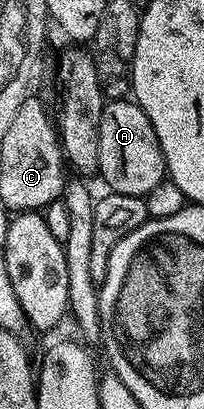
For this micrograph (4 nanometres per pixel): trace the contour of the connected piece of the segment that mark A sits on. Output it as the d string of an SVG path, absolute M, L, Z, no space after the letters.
M107 101L100 116L100 160L98 174L116 194L143 197L156 184L167 177L166 161L160 148L160 140L148 120L148 116L138 107L137 102Z

